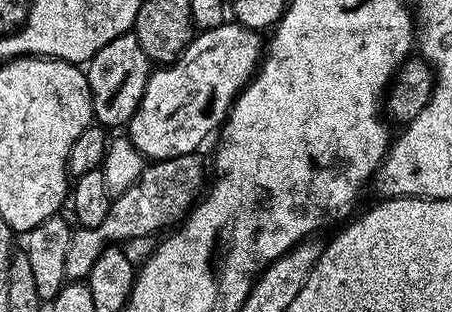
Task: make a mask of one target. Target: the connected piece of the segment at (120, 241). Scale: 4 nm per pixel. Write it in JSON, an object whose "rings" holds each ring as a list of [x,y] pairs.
{"rings":[[[195,153],[147,162],[143,166],[141,177],[128,189],[113,196],[108,217],[104,217],[100,225],[71,230],[68,257],[64,261],[67,280],[85,281],[88,273],[92,273],[96,257],[100,257],[104,249],[129,244],[131,239],[150,239],[157,231],[165,232],[181,224],[190,214],[191,207],[202,198],[208,183],[208,163],[200,156],[201,154]]]}

